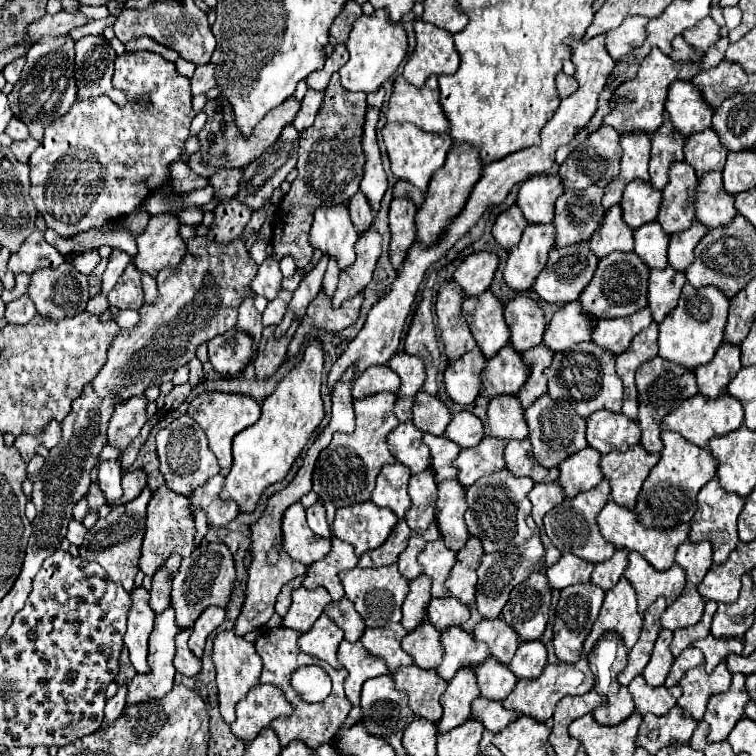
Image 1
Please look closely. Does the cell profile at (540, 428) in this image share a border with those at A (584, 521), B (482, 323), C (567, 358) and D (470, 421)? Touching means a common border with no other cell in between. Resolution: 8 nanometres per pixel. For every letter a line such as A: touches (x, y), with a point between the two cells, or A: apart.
A: apart
B: apart
C: touches (569, 405)
D: apart

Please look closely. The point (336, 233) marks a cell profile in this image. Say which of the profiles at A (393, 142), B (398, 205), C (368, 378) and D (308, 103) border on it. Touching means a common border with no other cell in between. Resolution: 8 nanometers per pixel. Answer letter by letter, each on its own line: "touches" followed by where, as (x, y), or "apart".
A: apart
B: apart
C: apart
D: apart

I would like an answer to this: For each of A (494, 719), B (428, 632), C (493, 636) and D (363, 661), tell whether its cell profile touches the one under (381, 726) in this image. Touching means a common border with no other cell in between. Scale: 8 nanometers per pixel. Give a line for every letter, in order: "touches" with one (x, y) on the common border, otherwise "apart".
A: apart
B: apart
C: apart
D: touches (364, 682)

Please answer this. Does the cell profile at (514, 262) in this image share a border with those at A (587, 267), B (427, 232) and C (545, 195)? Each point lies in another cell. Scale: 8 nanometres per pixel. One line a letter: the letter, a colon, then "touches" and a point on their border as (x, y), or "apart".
A: touches (543, 268)
B: apart
C: touches (540, 223)

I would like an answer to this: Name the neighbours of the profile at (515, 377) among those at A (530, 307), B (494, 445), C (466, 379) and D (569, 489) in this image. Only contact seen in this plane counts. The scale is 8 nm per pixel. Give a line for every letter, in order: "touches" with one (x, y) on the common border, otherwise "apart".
A: touches (514, 349)
B: apart
C: touches (480, 379)
D: apart

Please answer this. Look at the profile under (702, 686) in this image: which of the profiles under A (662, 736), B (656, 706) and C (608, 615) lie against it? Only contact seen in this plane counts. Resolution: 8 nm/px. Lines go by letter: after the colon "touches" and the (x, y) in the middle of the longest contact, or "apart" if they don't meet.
A: touches (685, 715)
B: touches (681, 693)
C: apart

